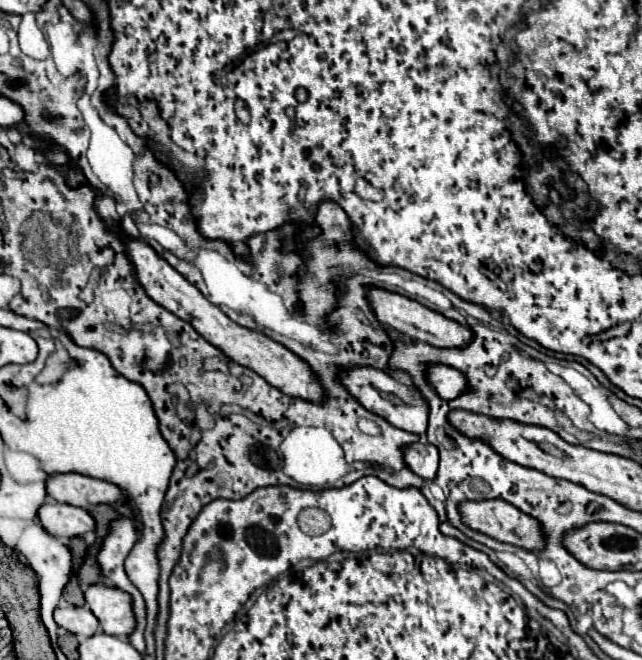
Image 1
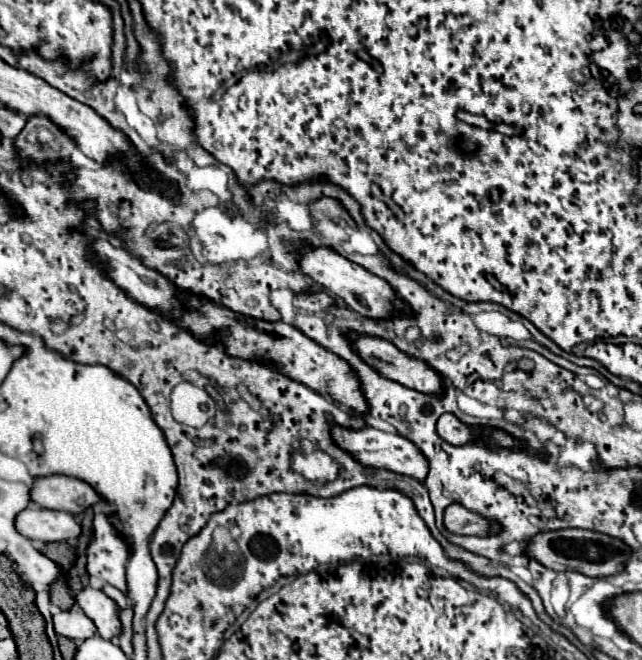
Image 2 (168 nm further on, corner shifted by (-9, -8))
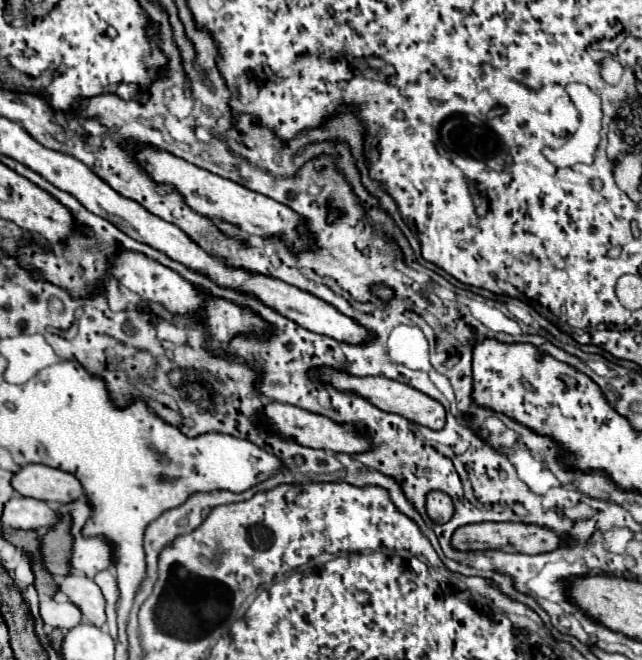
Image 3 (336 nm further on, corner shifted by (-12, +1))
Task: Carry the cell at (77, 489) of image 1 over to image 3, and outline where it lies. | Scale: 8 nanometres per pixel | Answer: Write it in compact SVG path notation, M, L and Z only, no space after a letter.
M26 464L12 476L12 488L20 496L64 504L82 496L82 484L68 472L44 464Z

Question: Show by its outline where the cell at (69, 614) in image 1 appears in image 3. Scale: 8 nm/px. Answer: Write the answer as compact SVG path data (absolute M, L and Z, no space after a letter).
M57 592L50 600L40 602L40 616L44 626L58 630L70 630L82 622L80 610L68 602L67 596L61 592Z

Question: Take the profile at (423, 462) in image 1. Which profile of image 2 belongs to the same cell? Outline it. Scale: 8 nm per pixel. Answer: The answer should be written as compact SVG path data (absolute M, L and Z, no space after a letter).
M333 427L331 435L345 451L349 451L365 467L389 469L393 473L415 477L417 481L425 481L425 475L429 475L429 461L425 459L425 455L421 455L421 449L397 433L383 433L383 431L373 429L373 427L365 427L361 431L349 431L343 427Z

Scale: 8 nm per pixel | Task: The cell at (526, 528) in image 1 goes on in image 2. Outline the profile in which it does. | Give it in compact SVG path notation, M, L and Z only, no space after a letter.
M453 503L445 509L445 527L457 535L477 535L477 537L493 535L493 531L501 531L497 523L489 523L489 519L461 507L459 503Z

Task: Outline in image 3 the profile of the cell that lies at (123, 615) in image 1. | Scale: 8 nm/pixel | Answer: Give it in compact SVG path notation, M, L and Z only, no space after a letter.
M68 574L58 584L58 590L68 596L68 600L82 612L82 616L94 626L102 626L106 622L104 614L104 596L94 580L78 574Z

